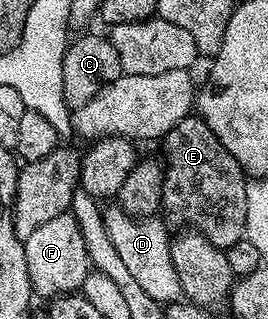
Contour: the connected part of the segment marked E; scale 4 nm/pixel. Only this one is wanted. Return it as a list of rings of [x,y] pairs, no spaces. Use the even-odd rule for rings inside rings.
[[[190,114],[162,138],[164,181],[162,212],[169,221],[201,232],[214,246],[227,250],[245,239],[246,186],[248,180],[239,162],[218,142],[214,130],[199,115]]]

